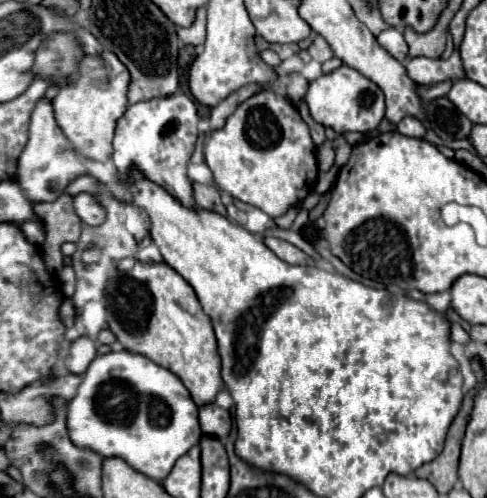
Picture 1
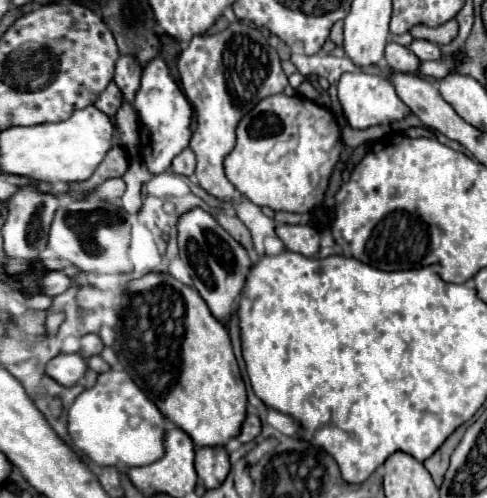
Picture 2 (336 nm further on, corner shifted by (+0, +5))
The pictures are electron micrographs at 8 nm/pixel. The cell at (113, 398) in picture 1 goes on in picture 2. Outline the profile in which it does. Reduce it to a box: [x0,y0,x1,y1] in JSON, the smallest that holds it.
[68,370,166,466]

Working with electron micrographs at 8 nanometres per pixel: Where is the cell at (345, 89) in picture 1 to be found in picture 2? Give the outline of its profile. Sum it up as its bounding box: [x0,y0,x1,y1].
[338,72,410,128]

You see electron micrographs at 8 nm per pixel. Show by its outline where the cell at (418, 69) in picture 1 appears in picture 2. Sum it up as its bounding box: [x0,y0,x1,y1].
[386,42,420,74]

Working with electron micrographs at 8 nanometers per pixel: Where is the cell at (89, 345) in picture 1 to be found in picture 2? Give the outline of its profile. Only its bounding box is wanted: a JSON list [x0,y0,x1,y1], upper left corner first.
[46,354,86,386]

